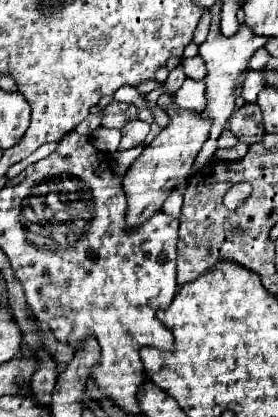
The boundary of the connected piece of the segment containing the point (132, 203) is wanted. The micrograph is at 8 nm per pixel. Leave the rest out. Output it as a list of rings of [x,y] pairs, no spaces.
[[[163,93],[158,98],[158,104],[168,108],[170,126],[164,128],[148,146],[144,146],[142,154],[136,158],[136,162],[130,166],[130,170],[122,178],[124,194],[128,200],[126,224],[124,224],[128,232],[142,226],[154,212],[162,210],[162,204],[168,198],[168,194],[174,188],[182,186],[192,176],[192,164],[198,152],[202,150],[202,144],[206,142],[208,130],[210,130],[210,122],[202,118],[202,114],[176,108],[170,94]]]

